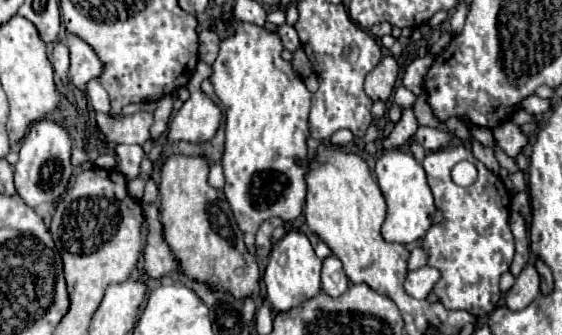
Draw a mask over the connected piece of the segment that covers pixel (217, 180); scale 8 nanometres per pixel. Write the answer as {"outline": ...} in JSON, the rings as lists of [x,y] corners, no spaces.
{"outline":[[[212,164],[208,182],[210,182],[214,188],[218,188],[218,190],[224,186],[224,174],[222,174],[222,166],[220,166],[220,164]]]}

